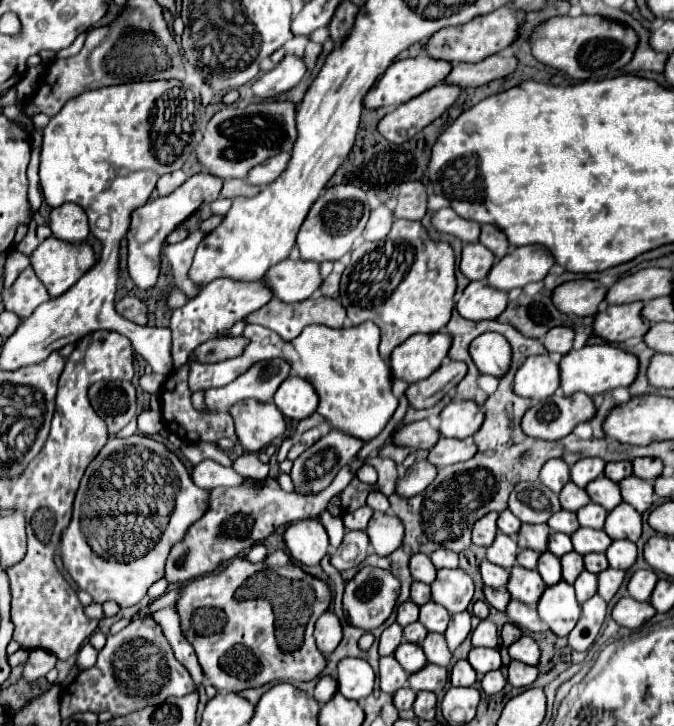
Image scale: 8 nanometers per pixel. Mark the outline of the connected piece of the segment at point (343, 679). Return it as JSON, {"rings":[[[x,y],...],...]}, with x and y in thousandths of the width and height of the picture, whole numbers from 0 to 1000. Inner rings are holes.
{"rings":[[[510,906],[501,912],[501,950],[519,964],[540,964],[555,948],[555,923],[540,906]]]}

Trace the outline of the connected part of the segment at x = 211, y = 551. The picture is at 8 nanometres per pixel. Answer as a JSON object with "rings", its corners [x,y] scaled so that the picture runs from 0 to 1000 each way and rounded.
{"rings":[[[510,642],[493,667],[481,672],[472,680],[427,680],[415,672],[408,657],[395,657],[392,661],[380,658],[362,658],[362,667],[347,672],[320,672],[312,678],[312,697],[303,705],[297,716],[291,716],[276,738],[255,752],[249,771],[246,771],[246,788],[243,796],[252,804],[270,804],[282,802],[300,791],[312,791],[323,785],[332,774],[350,769],[356,760],[380,752],[383,747],[392,747],[409,727],[421,722],[433,722],[451,713],[469,713],[496,680],[504,680],[516,664],[522,661],[522,650],[516,642]]]}

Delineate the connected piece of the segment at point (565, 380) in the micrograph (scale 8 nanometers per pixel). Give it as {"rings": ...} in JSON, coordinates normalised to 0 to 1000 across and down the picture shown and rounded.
{"rings":[[[905,474],[866,477],[861,482],[846,482],[831,496],[831,534],[837,545],[849,545],[852,540],[881,545],[887,540],[902,540],[917,532],[935,532],[944,521],[944,512],[947,512],[947,493],[941,488],[932,488]]]}

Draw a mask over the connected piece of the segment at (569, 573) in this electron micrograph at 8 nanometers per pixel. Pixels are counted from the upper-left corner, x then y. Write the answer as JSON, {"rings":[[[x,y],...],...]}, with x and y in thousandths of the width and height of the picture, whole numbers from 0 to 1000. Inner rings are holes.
{"rings":[[[843,760],[831,771],[834,771],[834,799],[840,799],[843,804],[852,804],[858,791],[866,785],[864,766],[858,760]]]}

